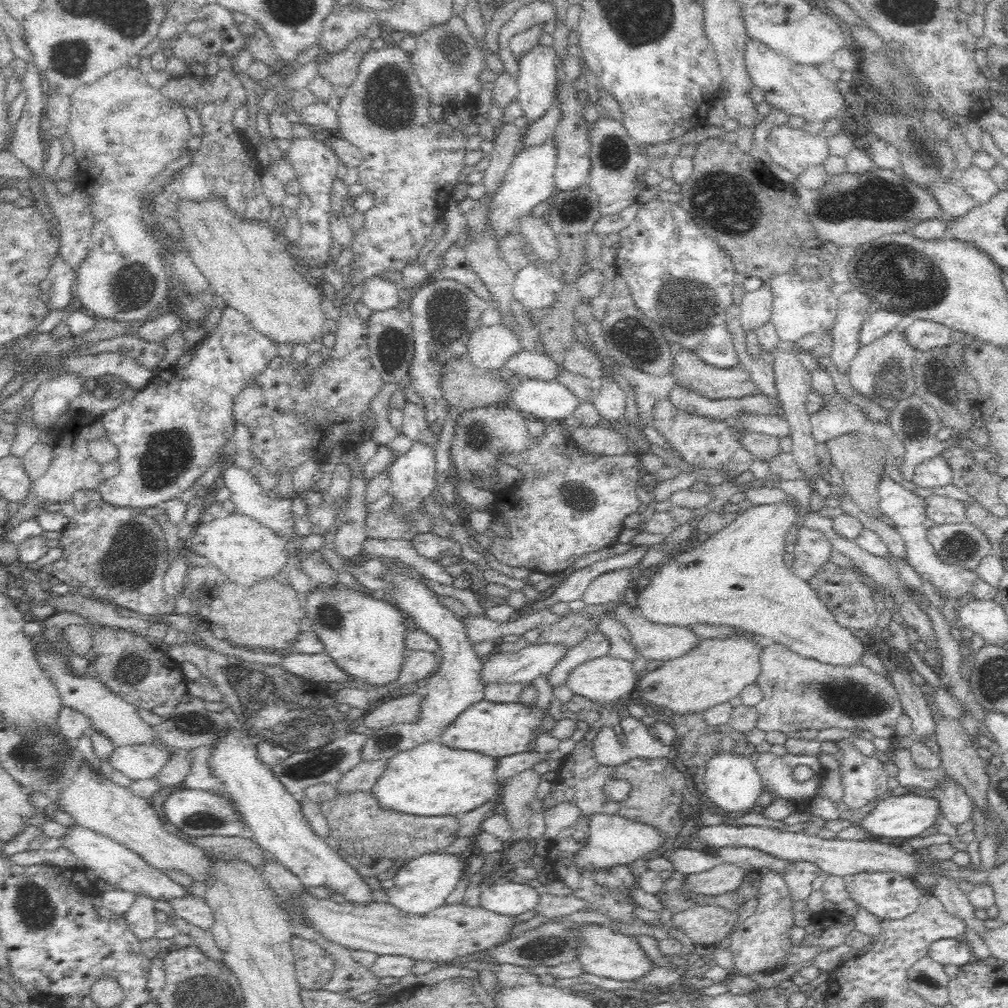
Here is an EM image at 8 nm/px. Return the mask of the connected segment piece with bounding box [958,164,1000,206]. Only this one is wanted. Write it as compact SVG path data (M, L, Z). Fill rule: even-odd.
M974 164L968 170L958 175L958 177L962 188L974 199L976 206L988 203L1000 192L989 171L981 169Z

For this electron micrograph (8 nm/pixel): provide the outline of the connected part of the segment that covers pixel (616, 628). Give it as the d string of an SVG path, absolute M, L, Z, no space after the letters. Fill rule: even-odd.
M607 612L600 616L598 630L610 641L609 654L633 662L638 658L631 643L631 632Z

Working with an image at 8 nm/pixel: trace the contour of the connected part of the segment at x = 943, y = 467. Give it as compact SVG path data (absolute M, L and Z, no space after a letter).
M942 455L935 456L919 464L913 474L913 482L917 487L938 489L953 484L952 469Z

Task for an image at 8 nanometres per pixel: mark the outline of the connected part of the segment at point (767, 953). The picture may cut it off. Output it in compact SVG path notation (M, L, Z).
M770 871L760 876L758 904L755 911L729 936L729 949L732 952L735 974L730 976L748 976L753 973L776 973L784 965L781 960L790 955L793 947L790 940L790 929L794 926L794 902L790 889L782 873Z

